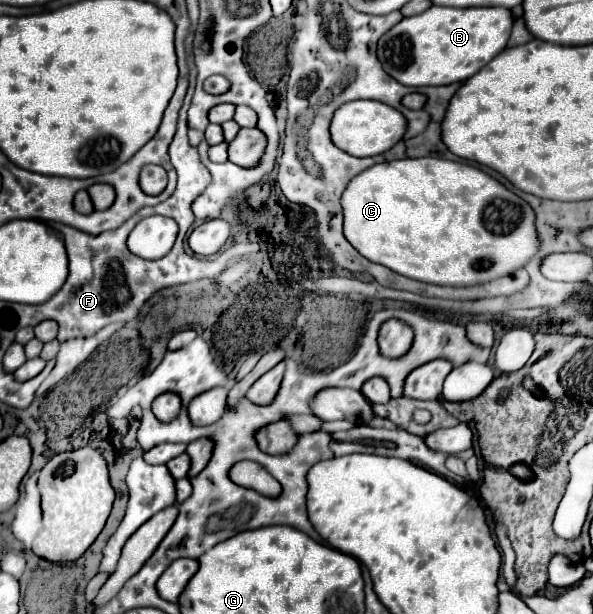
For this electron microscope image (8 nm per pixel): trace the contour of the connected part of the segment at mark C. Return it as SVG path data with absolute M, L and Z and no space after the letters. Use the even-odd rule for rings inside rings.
M422 157L422 159L398 159L398 161L384 161L374 167L368 167L360 175L356 175L344 189L342 193L342 215L344 215L344 237L356 251L366 257L372 263L380 263L404 277L424 281L424 283L434 283L434 285L452 285L452 287L464 287L464 285L476 285L476 283L488 283L498 277L510 275L516 269L524 267L526 261L536 253L536 247L540 247L540 241L536 239L536 227L534 227L534 215L532 209L528 209L528 203L524 203L518 195L508 191L504 185L500 185L496 179L486 175L484 171L462 165L456 161L446 161L446 159L434 159L434 157Z

